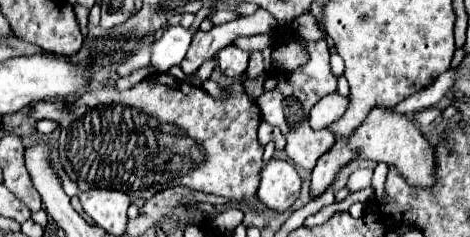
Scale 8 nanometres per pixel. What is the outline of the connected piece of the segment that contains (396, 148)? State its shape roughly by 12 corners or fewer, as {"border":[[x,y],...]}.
{"border":[[389,108],[335,142],[311,174],[319,198],[355,158],[397,168],[411,184],[435,182],[435,148]]}

